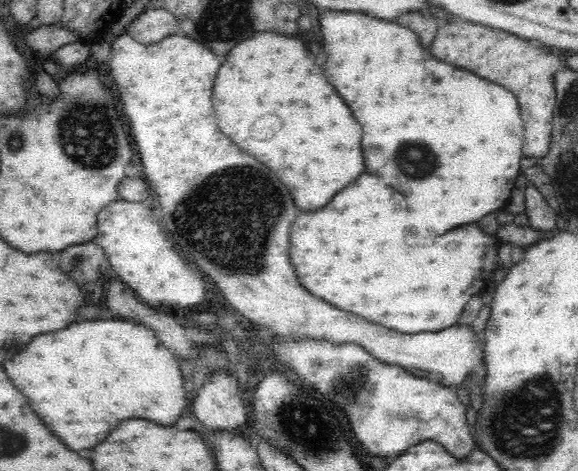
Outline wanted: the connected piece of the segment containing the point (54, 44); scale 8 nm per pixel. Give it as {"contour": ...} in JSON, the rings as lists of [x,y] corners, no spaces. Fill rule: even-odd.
{"contour":[[[61,22],[52,25],[41,25],[26,36],[26,45],[32,53],[52,56],[52,53],[66,45],[79,41],[79,35],[73,29],[67,29]]]}

